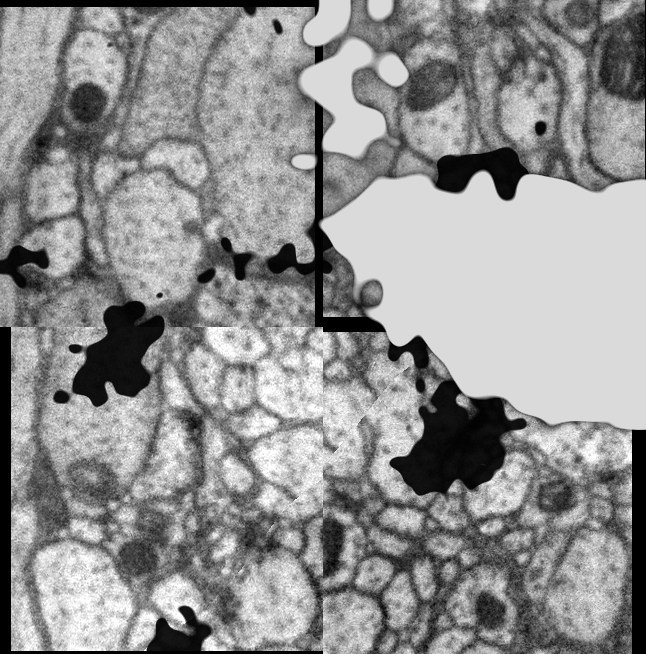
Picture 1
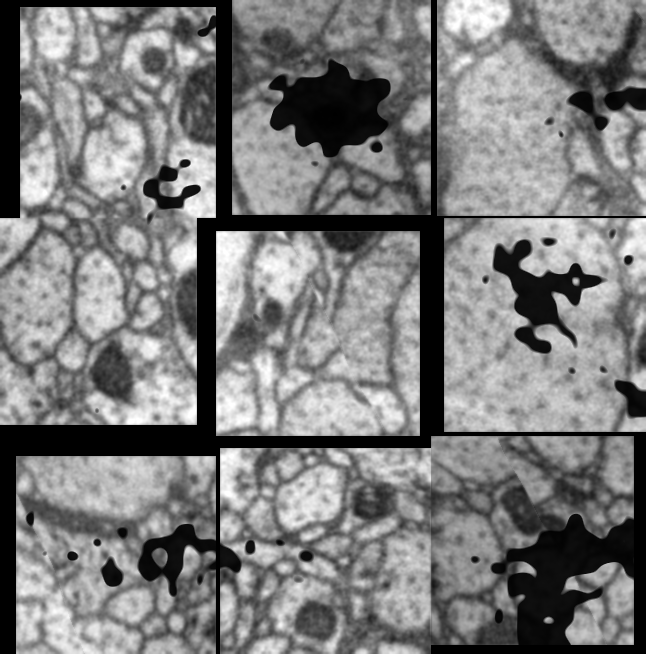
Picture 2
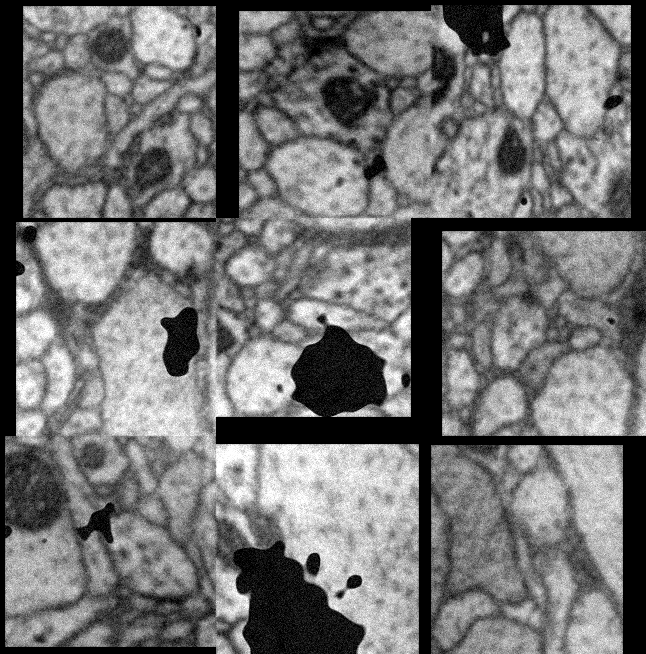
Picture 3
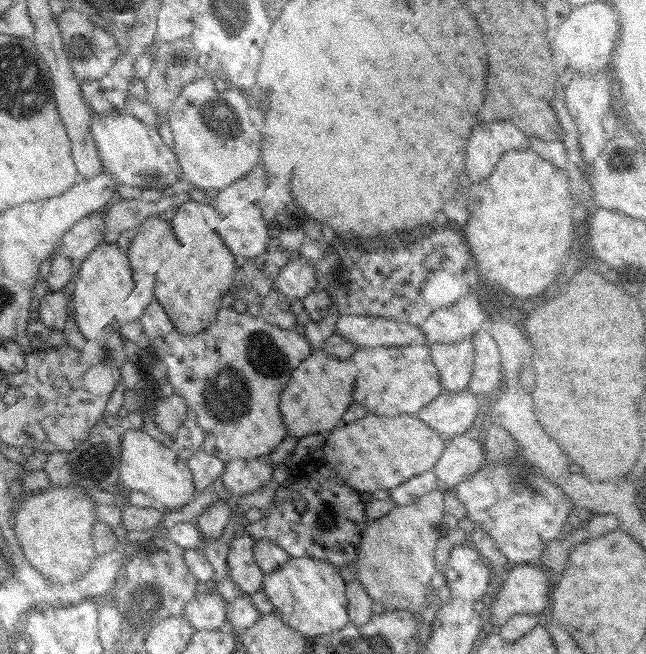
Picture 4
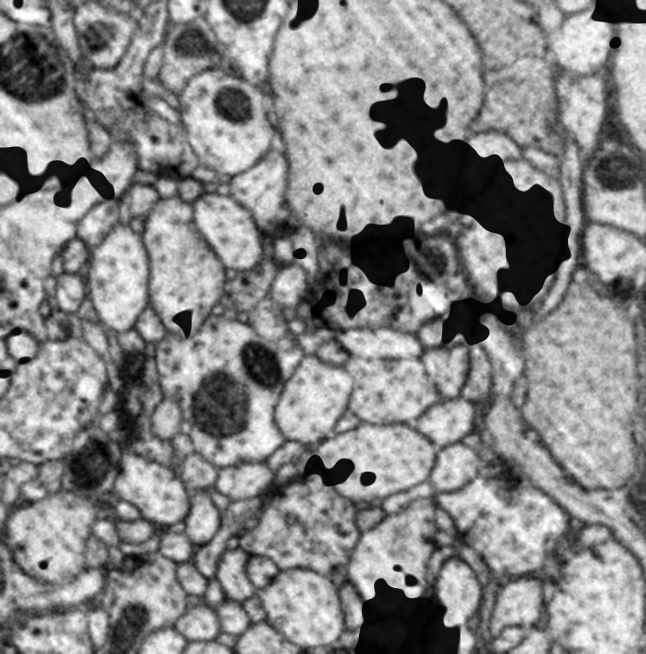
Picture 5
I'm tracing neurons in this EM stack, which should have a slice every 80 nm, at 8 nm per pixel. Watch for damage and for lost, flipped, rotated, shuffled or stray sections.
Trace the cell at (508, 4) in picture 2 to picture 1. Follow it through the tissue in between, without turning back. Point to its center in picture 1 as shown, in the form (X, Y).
(53, 250)

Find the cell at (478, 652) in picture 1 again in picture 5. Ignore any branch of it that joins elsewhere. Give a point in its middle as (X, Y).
(159, 653)

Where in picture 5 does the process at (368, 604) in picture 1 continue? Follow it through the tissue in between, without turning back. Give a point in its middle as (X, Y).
(303, 606)

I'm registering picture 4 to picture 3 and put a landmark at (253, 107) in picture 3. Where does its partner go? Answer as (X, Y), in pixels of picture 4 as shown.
(245, 536)

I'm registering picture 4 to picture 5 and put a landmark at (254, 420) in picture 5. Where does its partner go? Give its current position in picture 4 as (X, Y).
(266, 407)

